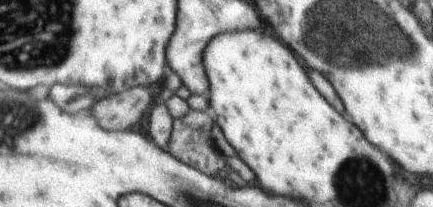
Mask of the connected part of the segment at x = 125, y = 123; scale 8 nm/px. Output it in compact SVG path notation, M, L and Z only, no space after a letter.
M131 87L115 94L110 93L109 96L97 101L91 114L97 118L99 126L104 131L129 129L138 124L144 113L148 113L146 108L159 89L160 87Z

